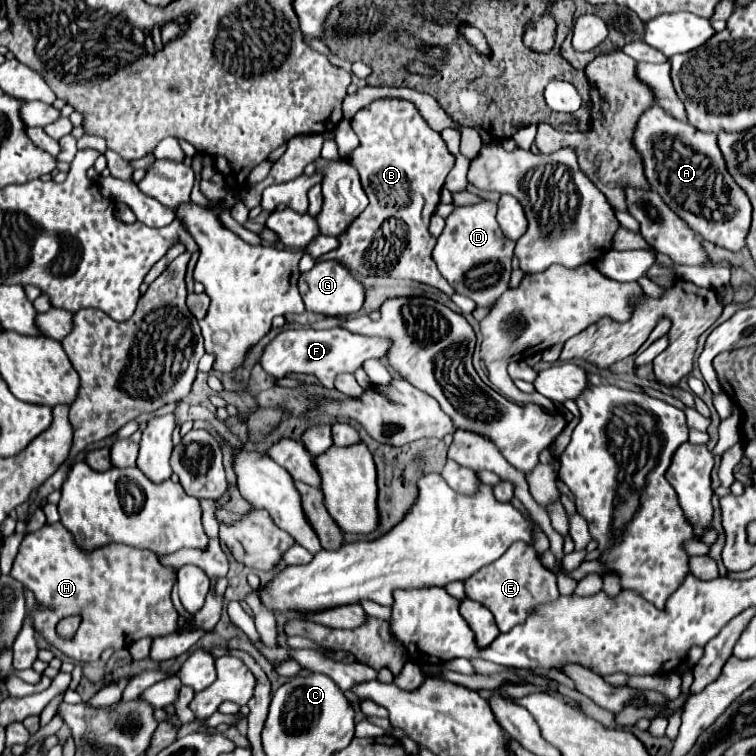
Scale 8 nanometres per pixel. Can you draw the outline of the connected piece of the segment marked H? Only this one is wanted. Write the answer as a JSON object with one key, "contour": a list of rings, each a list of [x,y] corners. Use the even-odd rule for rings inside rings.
{"contour":[[[45,523],[39,531],[27,533],[21,541],[19,553],[15,557],[11,577],[21,581],[27,589],[31,589],[39,603],[53,607],[51,611],[33,611],[33,621],[39,631],[43,631],[45,639],[67,657],[75,661],[97,661],[107,647],[121,649],[129,647],[133,641],[141,637],[159,637],[177,633],[179,615],[171,603],[171,587],[175,585],[175,569],[165,567],[157,561],[157,555],[147,549],[129,549],[127,545],[105,545],[103,549],[95,549],[95,553],[83,553],[75,539],[61,523]],[[81,615],[81,625],[73,633],[71,639],[63,639],[57,633],[57,623],[65,617]]]}

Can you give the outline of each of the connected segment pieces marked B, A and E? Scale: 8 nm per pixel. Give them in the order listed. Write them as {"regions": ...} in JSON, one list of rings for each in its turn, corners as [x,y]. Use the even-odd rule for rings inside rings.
{"regions":[[[[399,99],[373,101],[365,109],[357,111],[351,125],[359,135],[359,147],[349,153],[349,161],[351,165],[355,165],[361,177],[361,185],[369,197],[369,205],[351,223],[347,233],[339,237],[341,241],[339,249],[333,251],[331,255],[325,255],[323,259],[335,259],[359,275],[385,275],[385,277],[397,277],[397,279],[413,279],[413,281],[437,287],[447,295],[453,295],[455,291],[441,277],[431,257],[431,251],[437,239],[429,233],[429,219],[439,205],[439,193],[447,173],[455,165],[455,157],[449,153],[441,135],[427,125],[427,121],[409,101],[399,101]]],[[[653,105],[653,109],[647,109],[639,117],[633,141],[643,157],[647,183],[691,229],[729,251],[745,247],[751,225],[751,203],[727,173],[715,133],[703,133],[685,121],[677,121],[659,105]]],[[[519,541],[513,543],[503,557],[499,557],[497,561],[479,569],[473,577],[469,577],[465,581],[465,595],[485,605],[493,613],[499,631],[507,633],[515,625],[521,625],[527,619],[527,613],[531,613],[531,609],[555,601],[559,597],[559,591],[557,591],[557,577],[541,565],[535,549],[533,547],[529,549],[525,543]]]]}

